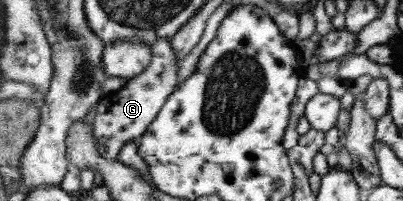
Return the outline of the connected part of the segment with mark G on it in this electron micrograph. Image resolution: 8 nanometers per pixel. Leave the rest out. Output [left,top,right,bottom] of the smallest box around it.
[93,38,180,159]

